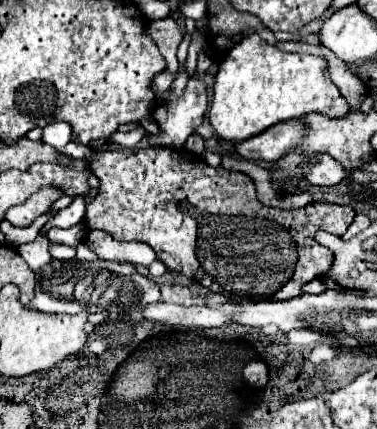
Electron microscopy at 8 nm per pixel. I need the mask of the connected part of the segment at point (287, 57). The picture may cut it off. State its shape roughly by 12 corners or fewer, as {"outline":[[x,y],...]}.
{"outline":[[250,34],[220,64],[208,120],[240,142],[348,112],[320,56]]}

